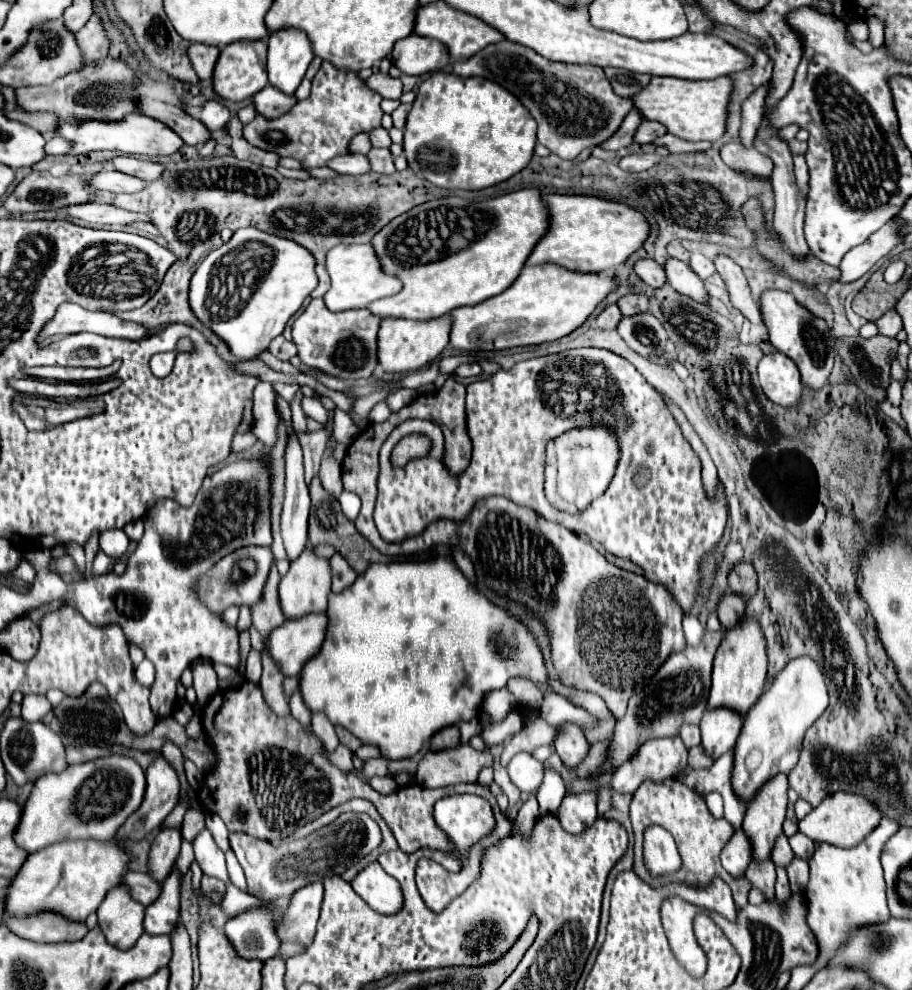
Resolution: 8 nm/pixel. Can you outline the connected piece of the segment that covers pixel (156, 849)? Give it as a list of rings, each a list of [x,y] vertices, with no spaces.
[[[164,828],[154,838],[148,854],[148,874],[156,882],[162,884],[170,874],[170,870],[174,868],[174,862],[180,854],[180,842],[182,842],[180,828]]]

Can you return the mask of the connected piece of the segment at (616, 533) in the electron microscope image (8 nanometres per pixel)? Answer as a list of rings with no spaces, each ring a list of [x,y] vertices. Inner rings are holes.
[[[574,348],[560,354],[550,354],[542,358],[532,358],[518,362],[512,370],[500,370],[486,380],[478,380],[466,386],[466,412],[470,416],[468,432],[474,444],[470,466],[462,474],[450,474],[444,464],[444,438],[438,424],[430,420],[406,420],[402,422],[384,442],[380,450],[380,474],[378,474],[378,500],[374,510],[374,520],[380,536],[386,542],[402,542],[406,538],[420,536],[428,524],[436,520],[462,522],[482,498],[502,494],[520,506],[528,506],[546,520],[564,524],[566,528],[600,542],[610,554],[632,560],[644,570],[644,578],[664,586],[672,598],[680,604],[682,612],[688,614],[694,606],[700,584],[702,570],[700,564],[706,554],[710,554],[720,542],[727,524],[727,496],[723,484],[718,481],[716,494],[706,498],[700,478],[700,458],[692,450],[690,442],[682,436],[680,426],[668,412],[662,396],[650,386],[642,374],[626,362],[622,356],[602,350],[602,348]],[[592,422],[606,422],[620,432],[620,462],[610,488],[600,500],[594,500],[588,510],[568,516],[564,512],[552,512],[544,496],[544,458],[546,442],[554,436],[564,434],[570,428],[586,426]],[[422,432],[432,438],[434,446],[428,456],[408,462],[404,468],[390,466],[390,452],[398,440],[406,434]]]

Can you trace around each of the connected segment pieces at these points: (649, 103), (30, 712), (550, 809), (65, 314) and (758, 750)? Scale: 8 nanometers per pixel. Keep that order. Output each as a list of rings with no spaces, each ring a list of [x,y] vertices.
[[[730,76],[714,80],[682,80],[682,78],[652,78],[650,84],[636,94],[634,106],[646,120],[662,122],[670,134],[686,140],[710,140],[718,142],[726,134],[728,106],[732,98],[734,82]]]
[[[36,694],[26,695],[24,700],[22,700],[22,718],[28,720],[28,722],[42,720],[50,712],[50,708],[53,708],[53,706],[48,702],[46,696]]]
[[[546,770],[544,782],[542,782],[542,786],[540,786],[538,794],[536,794],[538,804],[540,804],[540,816],[544,816],[544,814],[556,814],[564,796],[566,796],[564,782],[558,776],[558,772]]]
[[[64,302],[56,310],[56,316],[40,332],[38,342],[42,342],[46,336],[52,334],[76,334],[76,332],[94,332],[102,336],[118,336],[128,340],[142,340],[152,334],[150,330],[146,330],[146,326],[120,320],[112,312],[90,312],[78,304]]]
[[[800,656],[786,664],[786,668],[764,690],[760,700],[744,716],[744,726],[734,748],[732,790],[744,802],[752,800],[756,792],[778,774],[790,774],[798,764],[802,740],[806,730],[822,716],[828,706],[828,690],[818,664]]]

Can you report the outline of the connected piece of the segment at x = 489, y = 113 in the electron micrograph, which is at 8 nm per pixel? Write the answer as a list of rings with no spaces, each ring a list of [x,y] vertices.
[[[434,72],[416,92],[416,100],[404,128],[404,152],[408,166],[438,188],[448,190],[482,190],[508,180],[528,166],[536,146],[536,122],[528,110],[496,82],[488,78],[462,78],[452,72]]]

